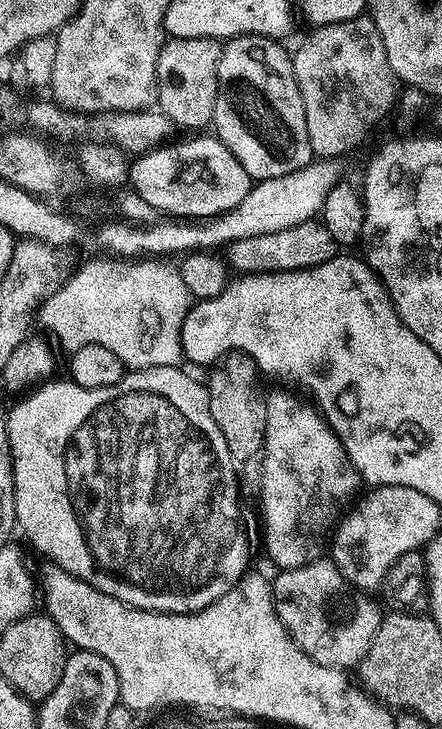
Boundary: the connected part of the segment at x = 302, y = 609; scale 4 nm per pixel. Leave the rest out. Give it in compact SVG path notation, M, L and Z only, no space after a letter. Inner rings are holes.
M321 558L306 566L286 568L275 574L272 601L292 641L322 666L355 669L370 650L370 642L382 619L381 605L376 605L367 591L352 587L330 558Z

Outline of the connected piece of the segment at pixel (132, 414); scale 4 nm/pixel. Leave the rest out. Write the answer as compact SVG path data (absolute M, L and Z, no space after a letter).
M183 367L141 368L129 371L114 386L87 388L78 386L72 379L53 379L29 391L7 413L8 441L12 451L12 473L14 474L14 502L19 531L57 568L66 570L82 582L110 594L132 608L143 608L146 612L200 612L210 606L230 586L234 586L244 575L248 564L248 536L240 521L240 488L236 485L238 469L234 466L226 438L222 436L217 422L208 409L209 389L199 384L192 376L183 372Z

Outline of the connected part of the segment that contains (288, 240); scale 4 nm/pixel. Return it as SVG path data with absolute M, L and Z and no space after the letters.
M307 220L287 230L275 231L274 234L260 234L257 237L236 239L225 245L222 256L229 269L237 273L289 272L290 270L313 268L329 261L338 254L338 245L330 232L318 220Z

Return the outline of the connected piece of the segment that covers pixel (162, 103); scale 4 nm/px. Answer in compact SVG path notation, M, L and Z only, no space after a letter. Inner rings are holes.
M210 36L198 38L165 39L158 54L156 67L156 98L159 111L165 112L173 125L180 128L204 130L212 124L216 105L216 75L220 61L221 41Z

